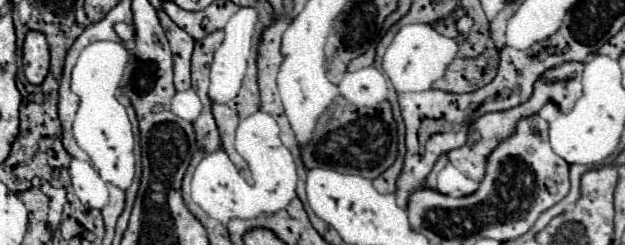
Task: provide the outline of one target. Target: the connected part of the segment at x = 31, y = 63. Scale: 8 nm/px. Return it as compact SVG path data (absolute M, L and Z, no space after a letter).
M29 32L23 44L23 62L25 76L31 84L43 84L49 74L49 48L41 32Z

